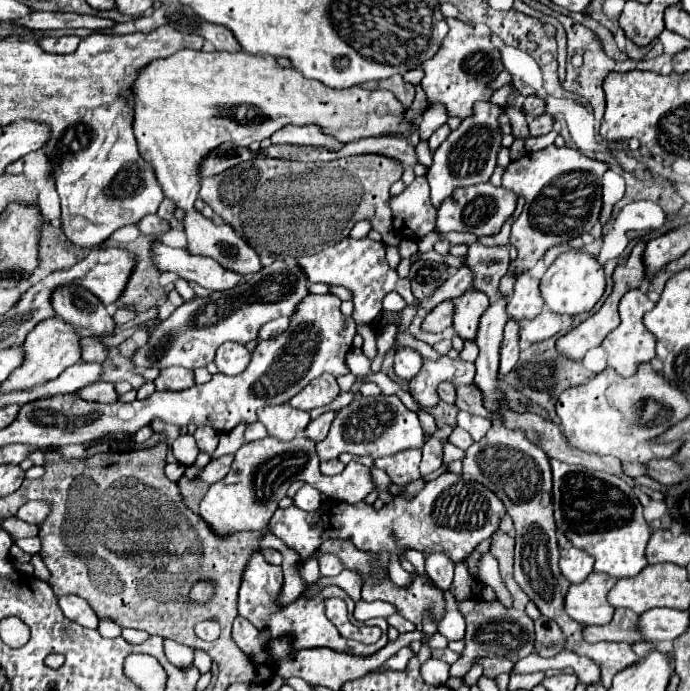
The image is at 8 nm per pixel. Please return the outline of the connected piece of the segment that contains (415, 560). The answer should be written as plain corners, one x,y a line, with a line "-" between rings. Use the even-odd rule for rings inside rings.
406,550
403,553
403,556
407,558
408,561
410,561
413,566
415,567
415,572
423,577
426,577
429,581
429,583
436,587
436,584
427,576
425,571
425,559
423,554
421,552
416,550

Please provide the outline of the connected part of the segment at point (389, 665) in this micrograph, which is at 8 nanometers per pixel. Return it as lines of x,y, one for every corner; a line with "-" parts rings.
401,648
397,654
393,654
377,672
383,672
383,670
405,670
407,662
411,660
413,652
409,648

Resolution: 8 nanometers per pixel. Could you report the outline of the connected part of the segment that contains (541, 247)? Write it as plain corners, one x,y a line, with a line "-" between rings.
547,146
545,150
539,152
531,152
525,154
521,160
511,162
507,166
507,170
503,172
503,182
501,186
505,186
507,190
513,190
515,194
525,196
525,206
523,212
519,214
519,218
513,222
511,228
511,244
517,248
517,260
511,262
509,270
515,272
515,276
531,270
535,266
535,262
551,248
557,244
563,244
571,238
577,238
585,232
591,232
593,224
599,220
599,212
601,212
601,176
607,172
607,164
599,162
599,160
591,160
587,156
583,156
579,150
575,148
567,148
567,146

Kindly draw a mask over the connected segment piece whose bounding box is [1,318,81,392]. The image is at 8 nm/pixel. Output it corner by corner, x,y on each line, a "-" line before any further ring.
47,318
43,322
39,322
25,340
25,362
1,384
1,392
9,392
9,390
27,390
33,388
37,384
43,384
51,378
57,378
67,366
77,364
81,360
81,346
79,346
79,334
77,330
59,320
59,318

